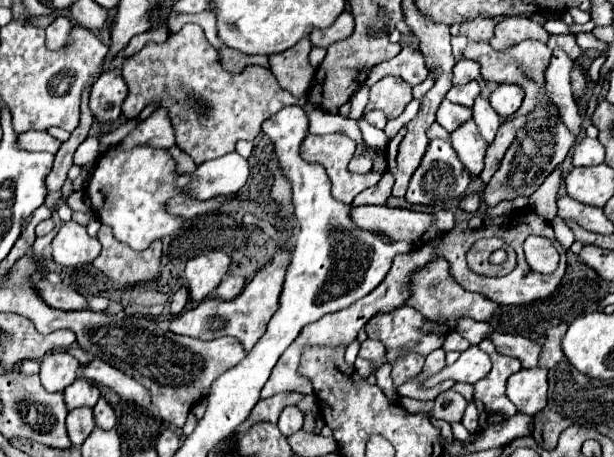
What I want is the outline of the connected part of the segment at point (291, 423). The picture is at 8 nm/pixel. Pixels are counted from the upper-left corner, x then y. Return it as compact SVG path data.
M284 407L280 419L278 419L278 429L282 431L282 435L292 435L296 431L302 429L304 423L304 413L298 407Z

